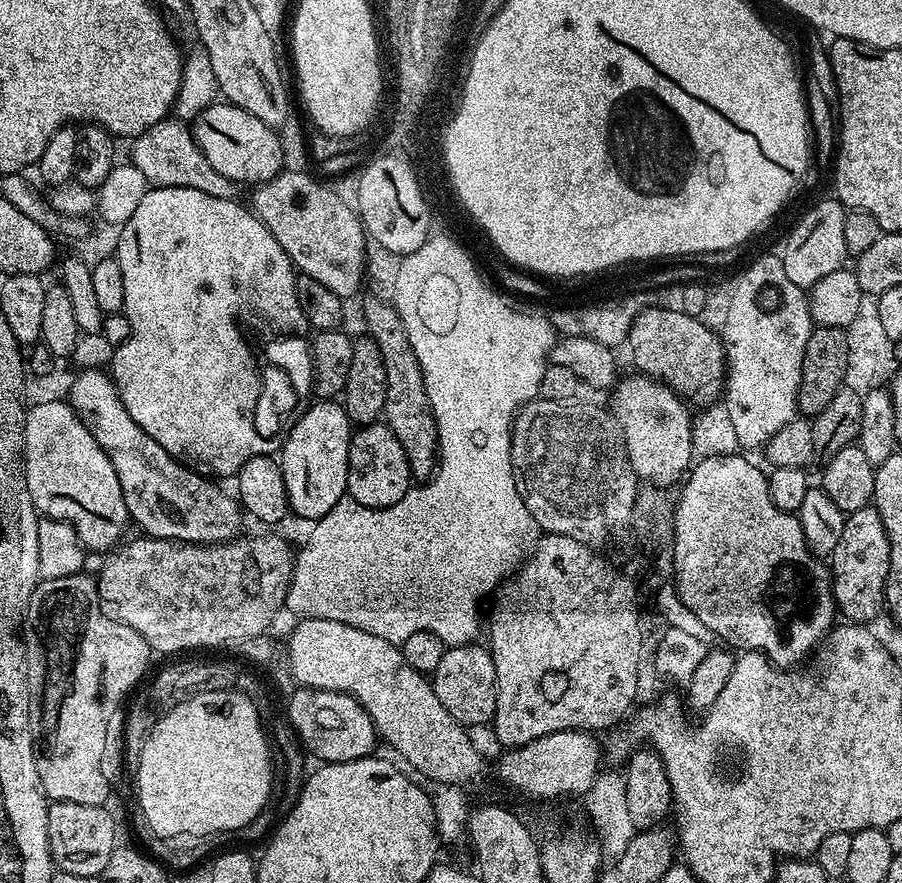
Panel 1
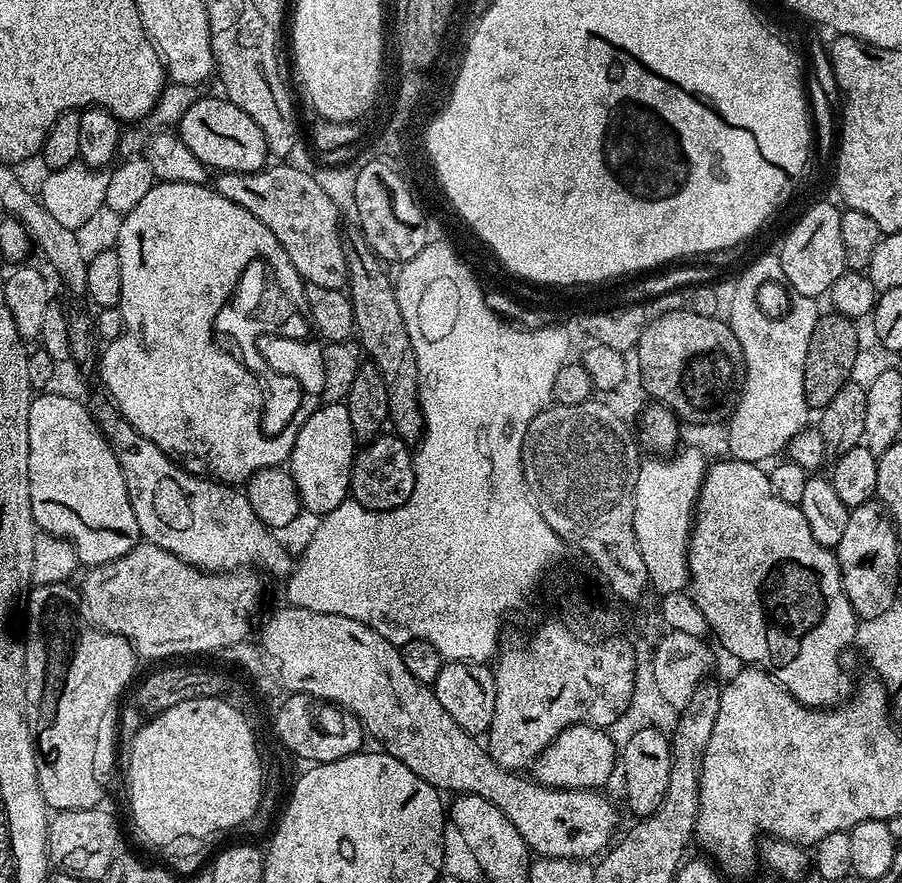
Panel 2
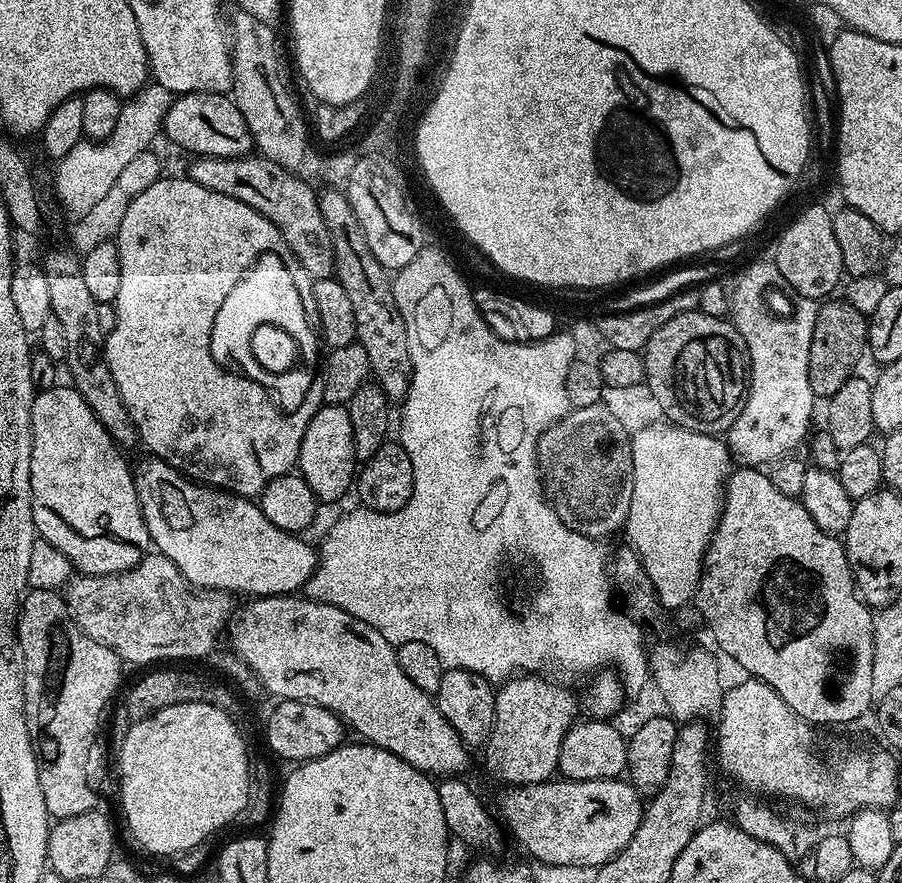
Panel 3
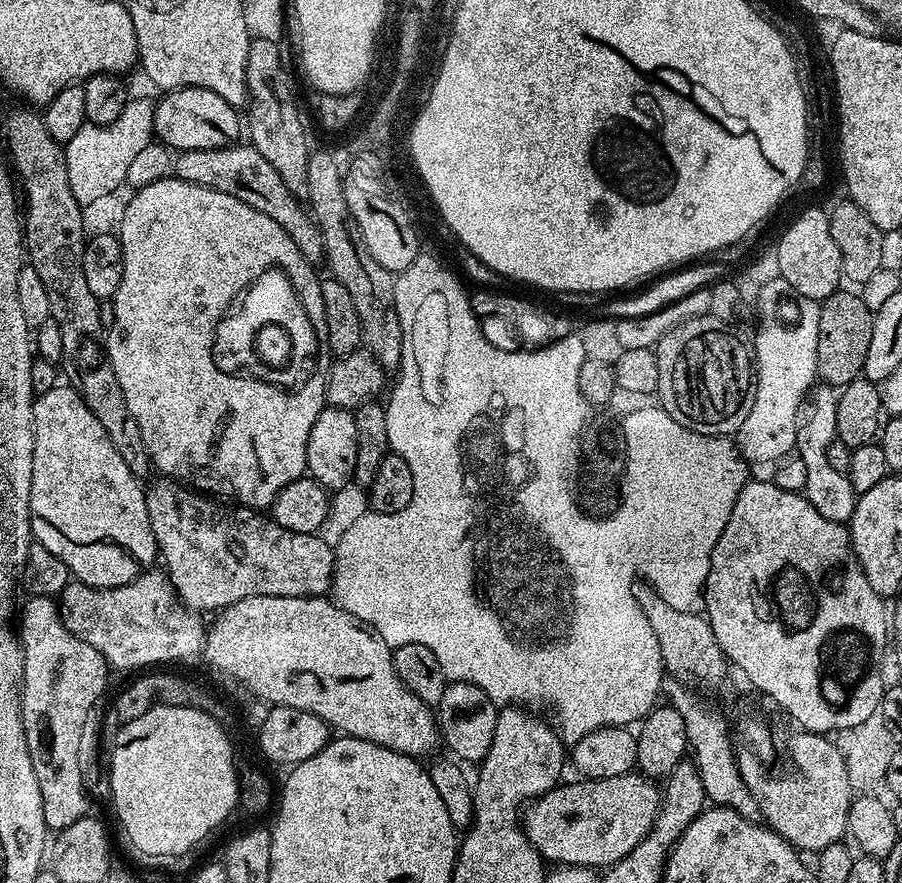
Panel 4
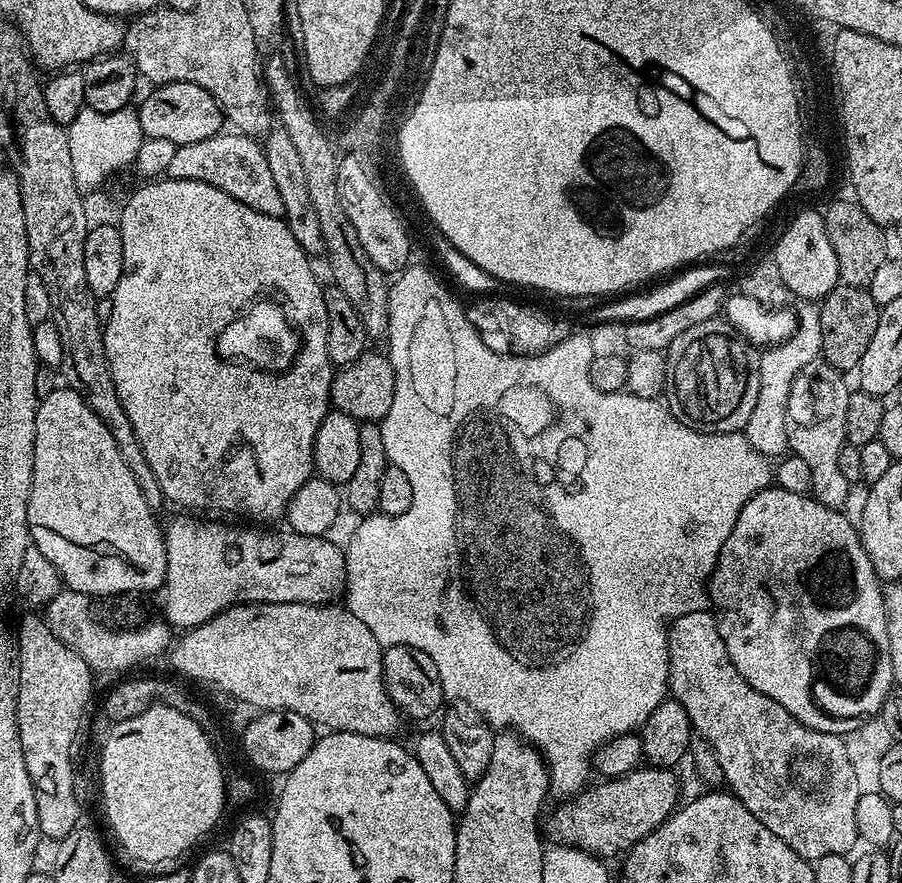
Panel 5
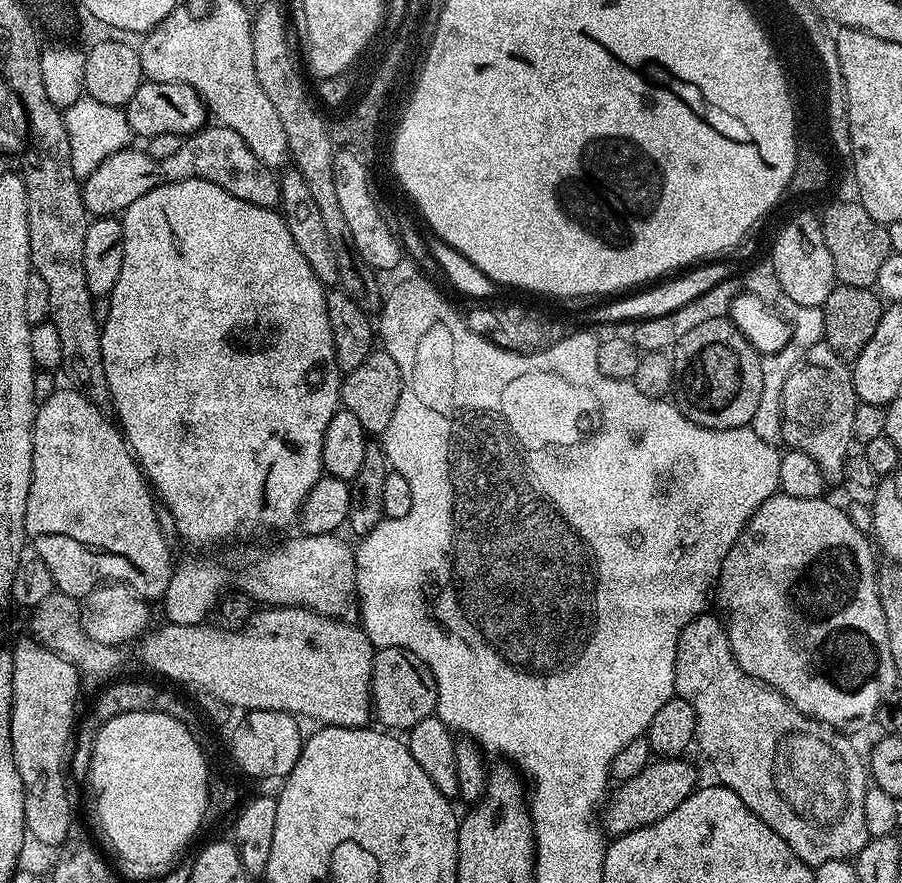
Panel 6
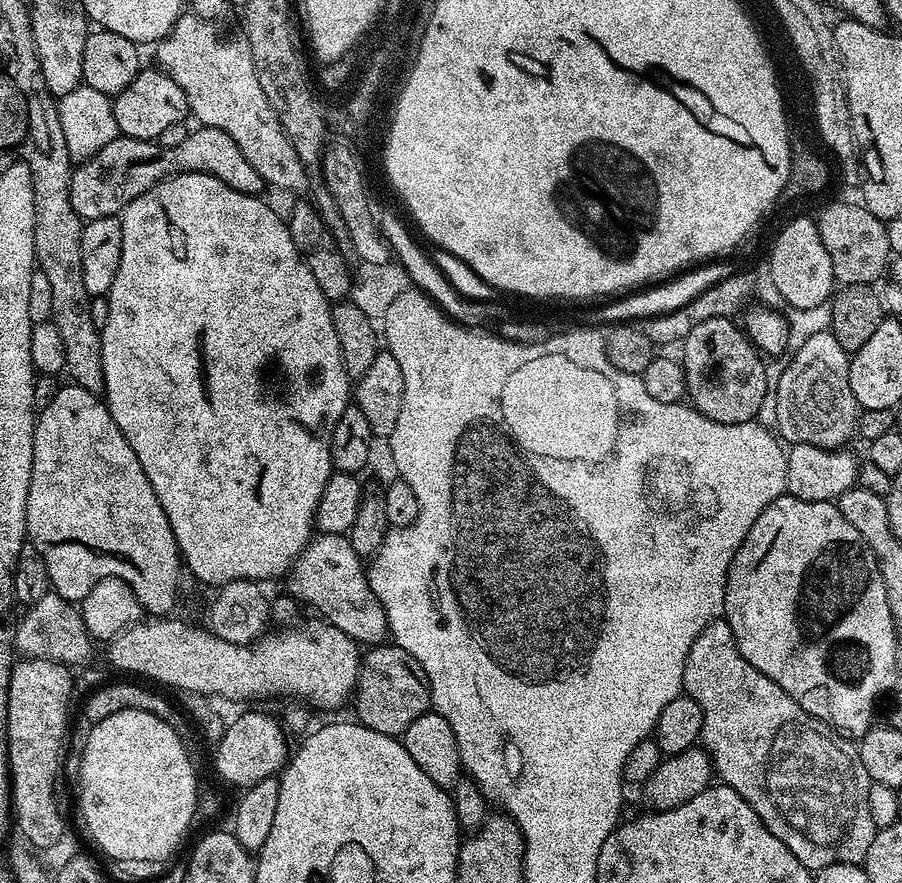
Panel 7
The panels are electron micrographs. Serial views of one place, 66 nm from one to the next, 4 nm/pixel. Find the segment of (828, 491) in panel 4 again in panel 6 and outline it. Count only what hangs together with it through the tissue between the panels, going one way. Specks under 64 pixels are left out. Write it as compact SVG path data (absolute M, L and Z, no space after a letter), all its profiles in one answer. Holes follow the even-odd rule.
M823 342L810 346L810 350L806 350L804 359L786 378L786 386L782 390L782 434L780 439L785 445L788 443L787 447L791 451L810 454L810 458L814 458L814 462L818 462L824 479L829 485L841 483L844 480L844 464L850 455L848 447L854 444L852 423L857 403L849 361L843 360L841 356L836 356L834 350L830 350L830 346Z

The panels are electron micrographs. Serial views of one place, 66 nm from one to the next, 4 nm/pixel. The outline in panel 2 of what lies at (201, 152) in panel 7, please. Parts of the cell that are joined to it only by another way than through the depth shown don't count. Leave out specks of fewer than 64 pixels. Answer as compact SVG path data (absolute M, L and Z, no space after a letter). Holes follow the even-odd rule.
M272 162L257 172L221 172L216 178L214 187L222 198L230 198L230 202L242 206L242 210L250 210L250 214L278 238L301 280L327 288L345 287L348 267L344 257L342 215L329 195L314 182L312 173L296 170L287 162Z

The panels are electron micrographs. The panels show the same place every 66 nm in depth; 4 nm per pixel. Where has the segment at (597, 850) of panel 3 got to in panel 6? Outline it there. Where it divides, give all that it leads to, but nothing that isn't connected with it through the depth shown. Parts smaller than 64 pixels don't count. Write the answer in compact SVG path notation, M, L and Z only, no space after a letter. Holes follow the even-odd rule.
M660 758L655 762L649 762L642 770L642 774L623 781L617 787L620 789L617 792L615 789L607 797L602 808L603 831L609 837L615 838L650 826L666 818L670 810L682 806L682 802L686 802L688 795L696 791L697 787L696 768L688 758Z

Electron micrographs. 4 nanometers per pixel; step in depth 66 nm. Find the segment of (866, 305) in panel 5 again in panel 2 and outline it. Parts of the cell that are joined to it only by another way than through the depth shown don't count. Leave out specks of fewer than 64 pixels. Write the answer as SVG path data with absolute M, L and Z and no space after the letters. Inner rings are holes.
M835 310L825 311L810 334L810 346L806 350L804 367L804 393L809 409L822 410L842 390L842 386L853 379L852 371L856 368L856 355L860 352L860 332L856 329L857 321Z

